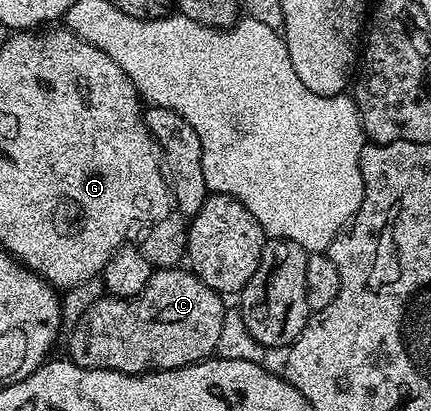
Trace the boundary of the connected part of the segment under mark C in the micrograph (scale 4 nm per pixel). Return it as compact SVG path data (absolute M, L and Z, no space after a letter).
M158 268L139 295L106 295L87 307L87 315L72 326L68 360L79 367L120 373L151 373L196 365L216 354L227 308L221 301L222 294L207 287L188 268Z

